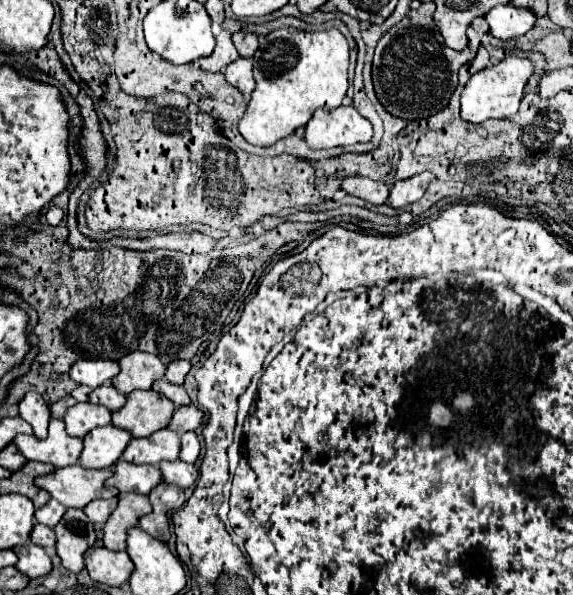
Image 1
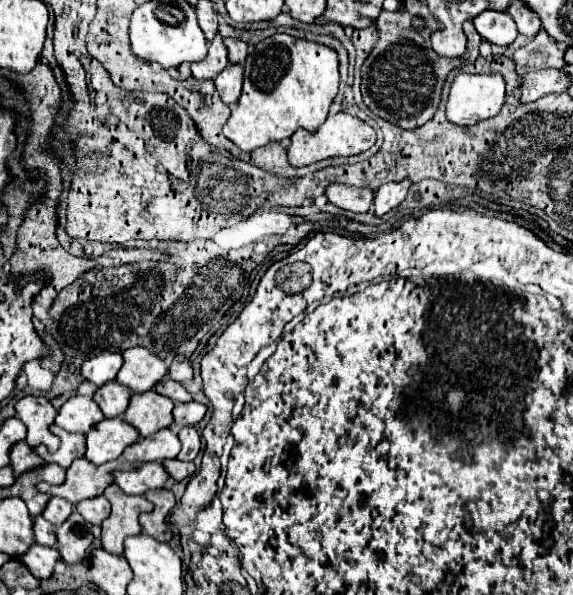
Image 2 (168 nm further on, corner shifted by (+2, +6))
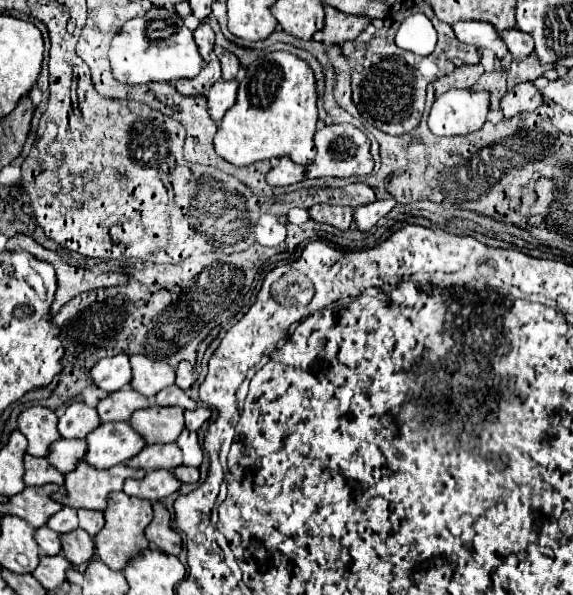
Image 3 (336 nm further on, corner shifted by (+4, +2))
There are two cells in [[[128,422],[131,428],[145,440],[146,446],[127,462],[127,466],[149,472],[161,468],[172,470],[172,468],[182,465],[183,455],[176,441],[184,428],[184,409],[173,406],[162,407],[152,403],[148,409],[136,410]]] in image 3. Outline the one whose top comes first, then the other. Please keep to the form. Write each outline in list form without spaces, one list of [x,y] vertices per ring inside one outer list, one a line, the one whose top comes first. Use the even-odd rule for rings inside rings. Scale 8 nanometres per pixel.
[[[152,403],[148,409],[136,410],[128,422],[146,444],[176,442],[185,424],[184,409]]]
[[[176,442],[166,444],[146,444],[143,450],[127,462],[127,466],[146,472],[165,468],[172,470],[182,465],[183,455]]]

